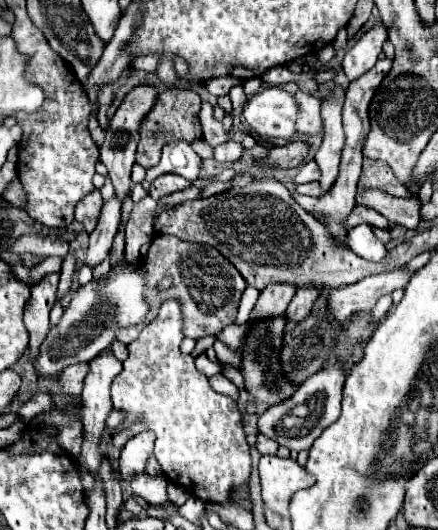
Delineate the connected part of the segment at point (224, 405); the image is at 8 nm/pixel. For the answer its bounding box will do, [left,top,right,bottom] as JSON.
[112,301,252,503]

